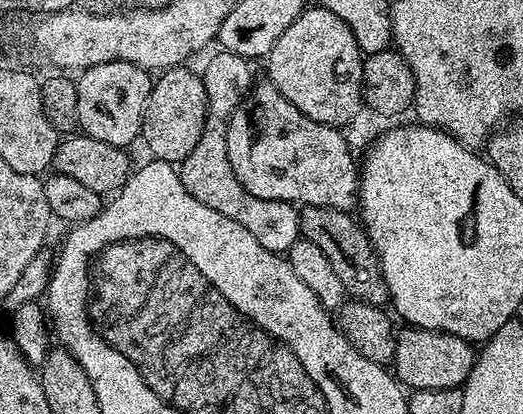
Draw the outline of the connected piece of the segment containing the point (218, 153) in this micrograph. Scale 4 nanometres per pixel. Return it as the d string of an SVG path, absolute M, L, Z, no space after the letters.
M220 50L205 64L202 69L208 111L206 124L202 132L202 140L198 140L194 152L179 163L180 179L198 200L198 204L206 204L206 208L214 208L214 212L222 212L222 216L230 216L230 220L242 224L262 248L275 254L284 254L301 237L300 210L291 202L271 202L258 196L250 196L242 184L238 184L238 176L234 176L234 168L230 168L230 156L226 152L226 136L232 114L248 97L253 85L252 70L249 59L238 56L229 50Z

